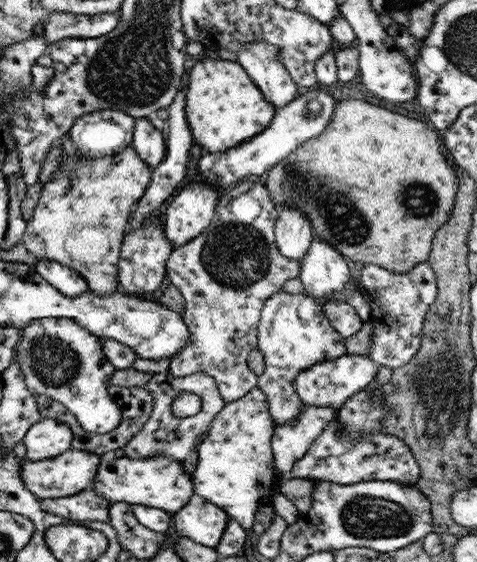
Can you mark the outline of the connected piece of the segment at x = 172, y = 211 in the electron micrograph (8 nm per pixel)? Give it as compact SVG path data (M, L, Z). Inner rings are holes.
M200 181L185 182L178 190L178 196L164 212L164 226L167 238L173 248L186 245L204 228L210 228L212 218L216 218L216 202L220 190Z

